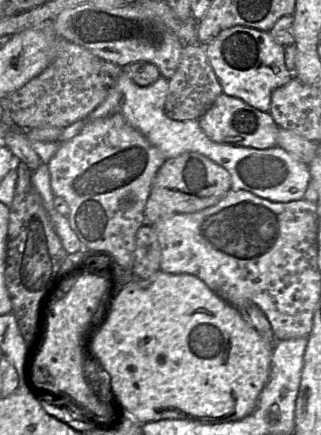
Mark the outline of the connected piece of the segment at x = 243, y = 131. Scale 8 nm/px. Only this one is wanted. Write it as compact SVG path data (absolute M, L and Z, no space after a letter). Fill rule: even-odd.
M222 93L213 105L198 120L201 129L212 141L235 147L268 149L277 145L277 135L280 129L268 112L248 105L239 98Z

